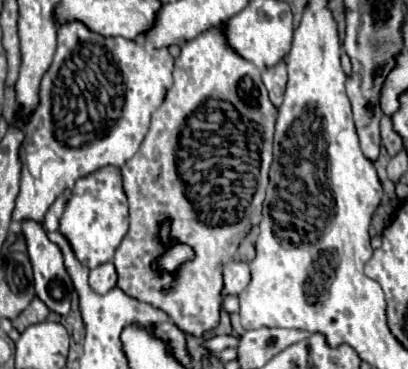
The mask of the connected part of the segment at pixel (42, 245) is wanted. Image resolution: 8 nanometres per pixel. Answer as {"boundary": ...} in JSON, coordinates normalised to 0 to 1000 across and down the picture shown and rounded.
{"boundary":[[[59,593],[49,599],[54,610],[54,637],[64,648],[64,669],[69,669],[69,691],[74,691],[74,713],[83,729],[83,783],[88,783],[88,805],[98,816],[113,821],[113,832],[142,854],[167,854],[172,848],[172,810],[176,810],[176,756],[157,724],[152,707],[152,680],[147,669],[137,669],[137,659],[127,659],[108,626],[108,615],[93,599],[78,593]]]}

